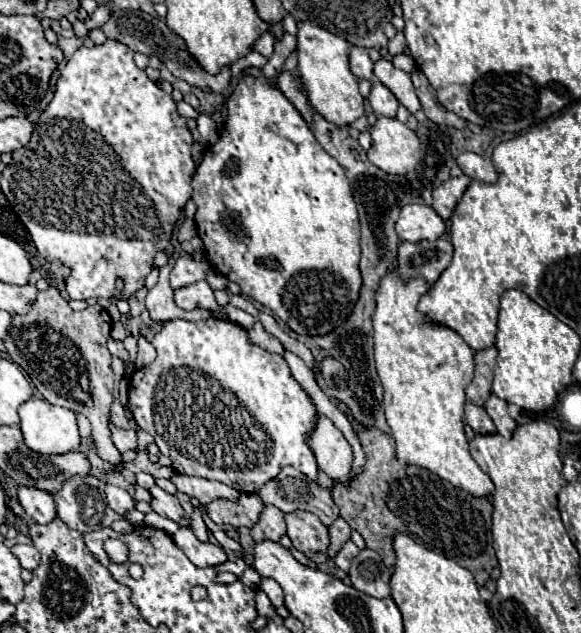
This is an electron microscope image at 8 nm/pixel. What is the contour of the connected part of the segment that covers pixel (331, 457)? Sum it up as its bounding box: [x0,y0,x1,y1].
[309,414,353,484]

